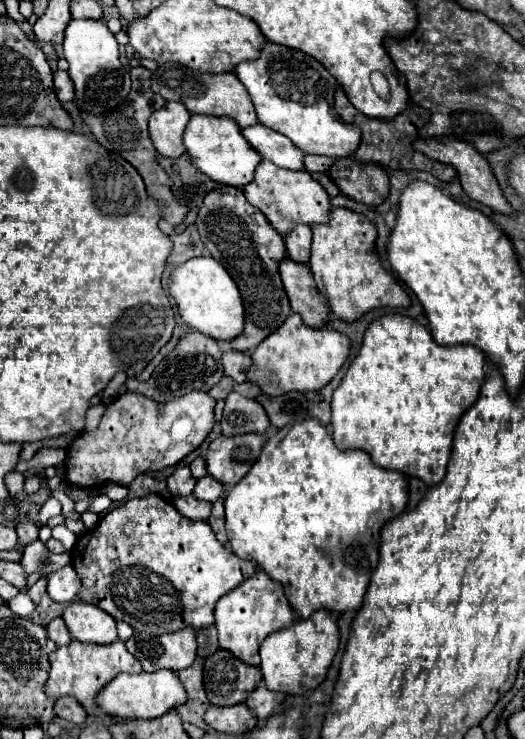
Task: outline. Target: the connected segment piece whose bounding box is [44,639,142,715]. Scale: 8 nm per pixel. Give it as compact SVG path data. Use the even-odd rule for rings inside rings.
M74 639L70 641L70 645L62 645L50 653L50 665L52 669L44 691L52 699L66 697L66 695L74 697L84 705L88 715L104 715L94 703L94 695L100 691L100 687L104 687L104 683L108 683L112 677L116 677L122 671L128 671L128 673L142 671L140 663L126 651L122 641L114 641L110 645L96 645L96 643L82 643Z

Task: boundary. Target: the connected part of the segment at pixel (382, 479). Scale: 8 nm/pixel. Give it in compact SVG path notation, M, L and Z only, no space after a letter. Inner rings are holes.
M308 417L288 425L284 437L282 433L276 439L270 437L244 479L228 491L224 499L226 533L232 551L240 559L258 563L272 579L284 585L284 593L298 617L306 619L318 609L344 613L362 607L370 575L378 565L380 529L404 511L406 501L406 475L376 467L370 455L360 449L340 451L326 427Z

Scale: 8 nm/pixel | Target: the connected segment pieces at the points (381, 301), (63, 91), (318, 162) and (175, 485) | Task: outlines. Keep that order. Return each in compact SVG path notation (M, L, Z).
M332 209L330 221L312 225L310 271L316 287L328 299L330 311L342 321L356 321L376 307L408 307L410 297L396 279L380 265L374 249L376 227L350 209Z
M56 71L54 73L54 91L60 99L60 103L72 101L74 99L74 91L72 91L72 81L68 79L66 71Z
M318 155L304 157L304 169L308 173L326 173L332 163L334 163L334 159L328 159L328 157L318 157Z
M178 467L170 477L168 477L168 489L172 495L190 495L196 479L192 477L188 467Z

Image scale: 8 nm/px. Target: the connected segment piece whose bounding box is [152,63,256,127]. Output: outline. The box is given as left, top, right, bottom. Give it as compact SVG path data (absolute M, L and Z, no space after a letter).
M160 65L152 73L152 91L162 95L166 101L182 103L190 115L212 115L212 117L232 117L240 127L256 123L256 113L248 91L238 81L234 73L200 73L184 65Z

